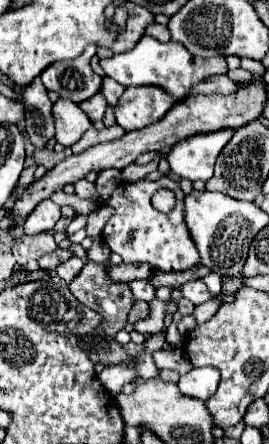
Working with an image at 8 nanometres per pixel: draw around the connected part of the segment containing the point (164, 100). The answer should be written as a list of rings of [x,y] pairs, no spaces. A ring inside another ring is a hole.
[[[156,85],[128,87],[114,107],[116,123],[126,131],[142,129],[160,121],[172,105],[176,105],[176,99]]]

